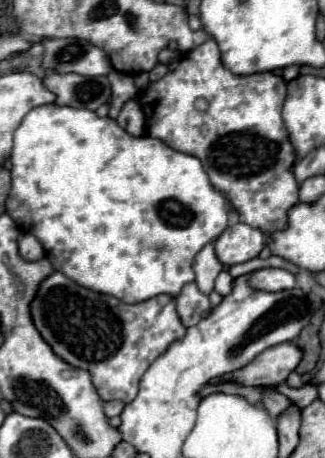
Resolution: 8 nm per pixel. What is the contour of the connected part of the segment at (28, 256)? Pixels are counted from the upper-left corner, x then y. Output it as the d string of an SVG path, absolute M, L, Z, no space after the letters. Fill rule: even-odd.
M29 232L19 236L19 254L23 256L23 260L39 260L45 256L43 246L35 240L35 236L31 236Z

